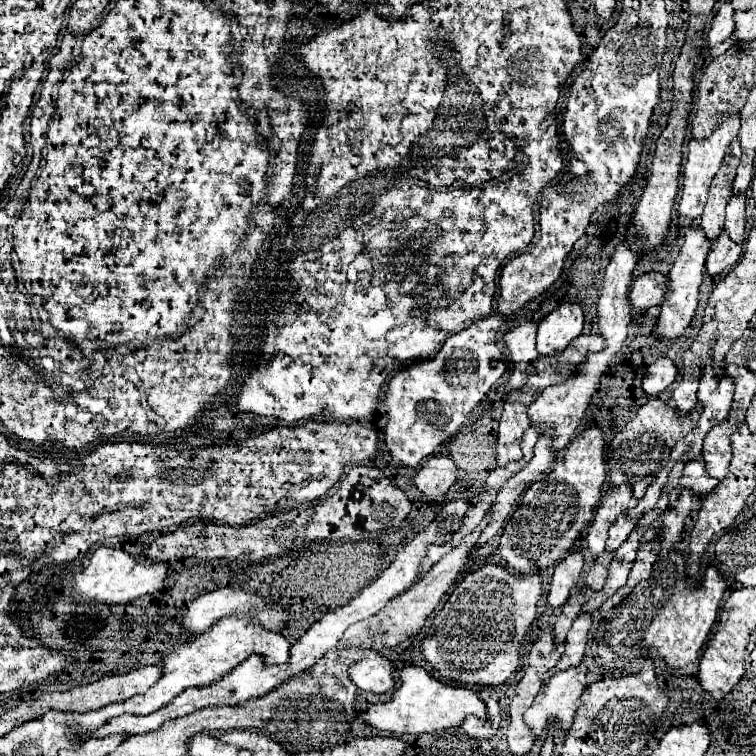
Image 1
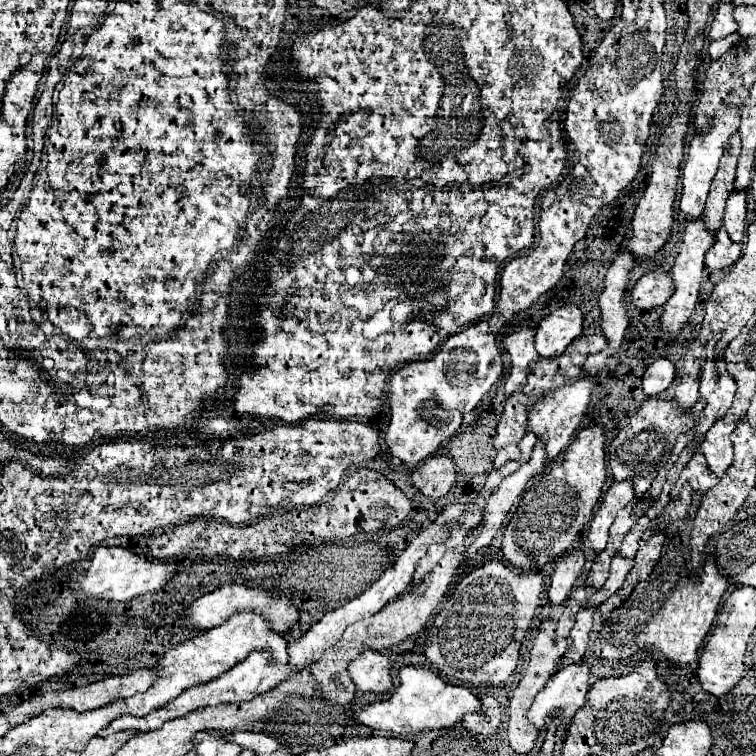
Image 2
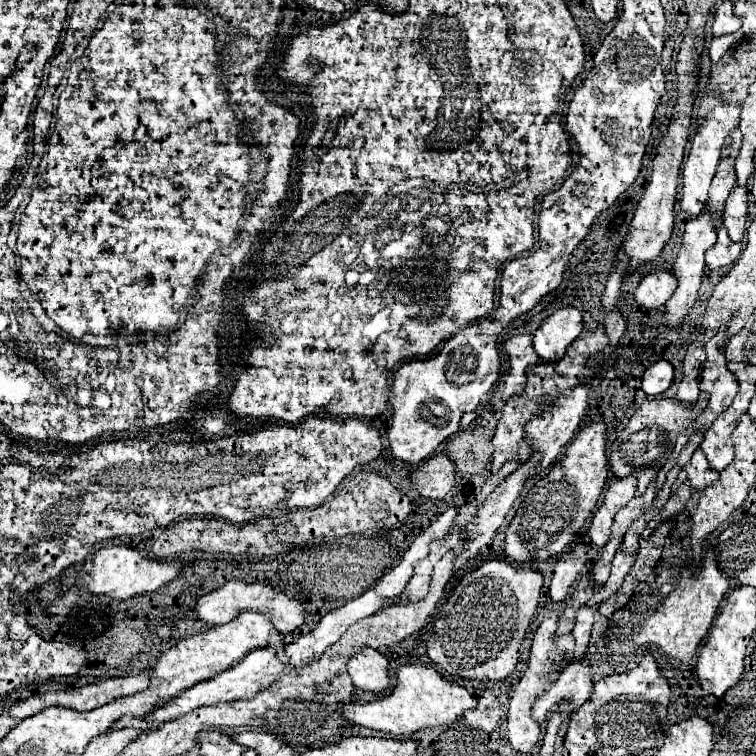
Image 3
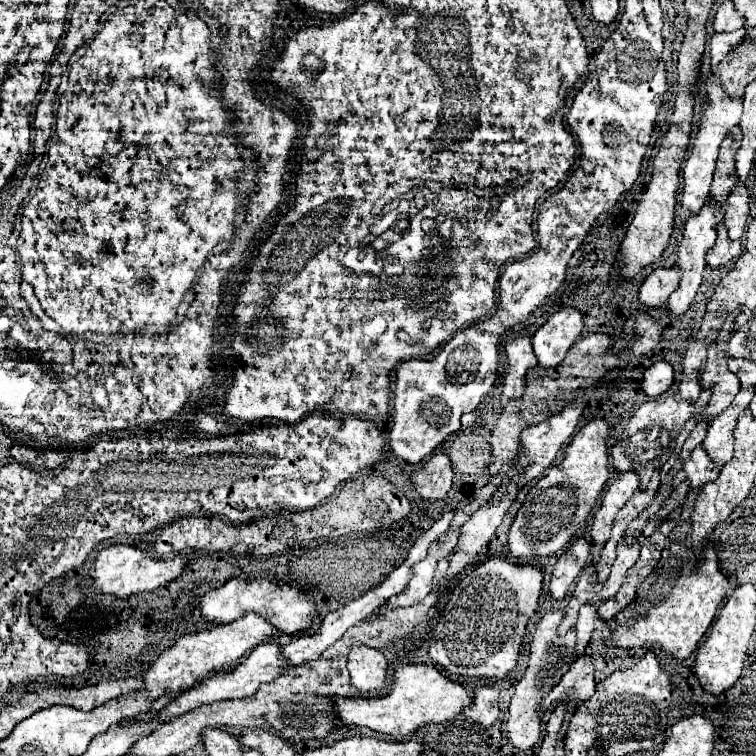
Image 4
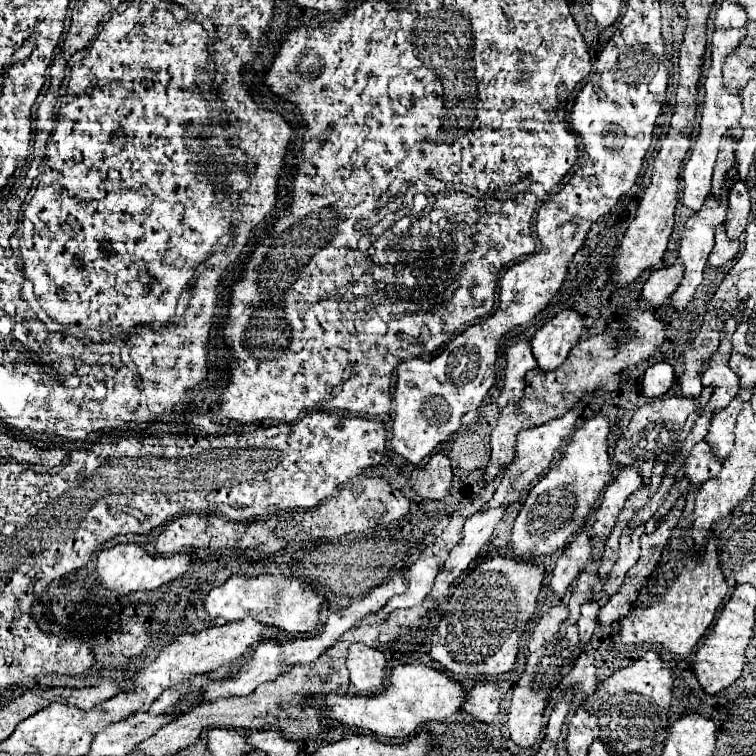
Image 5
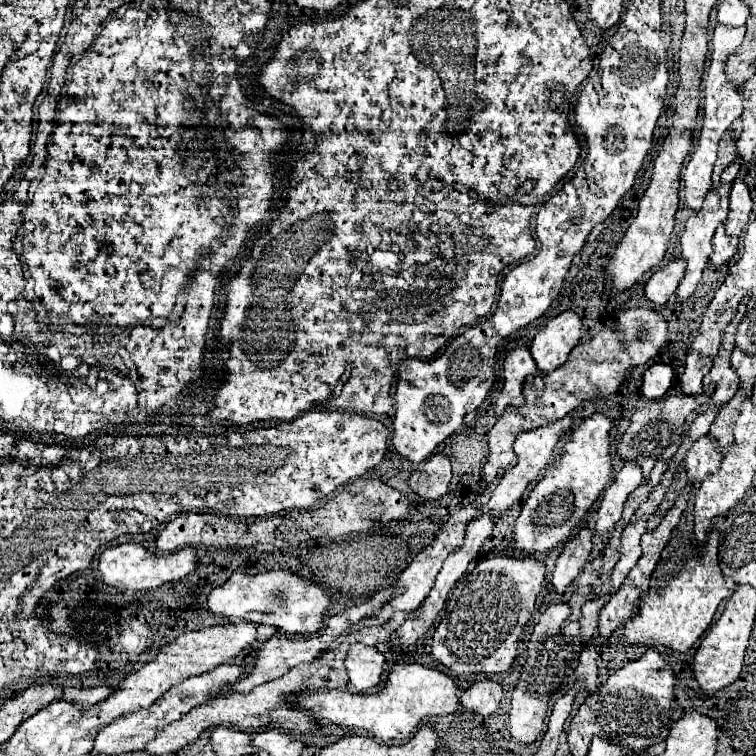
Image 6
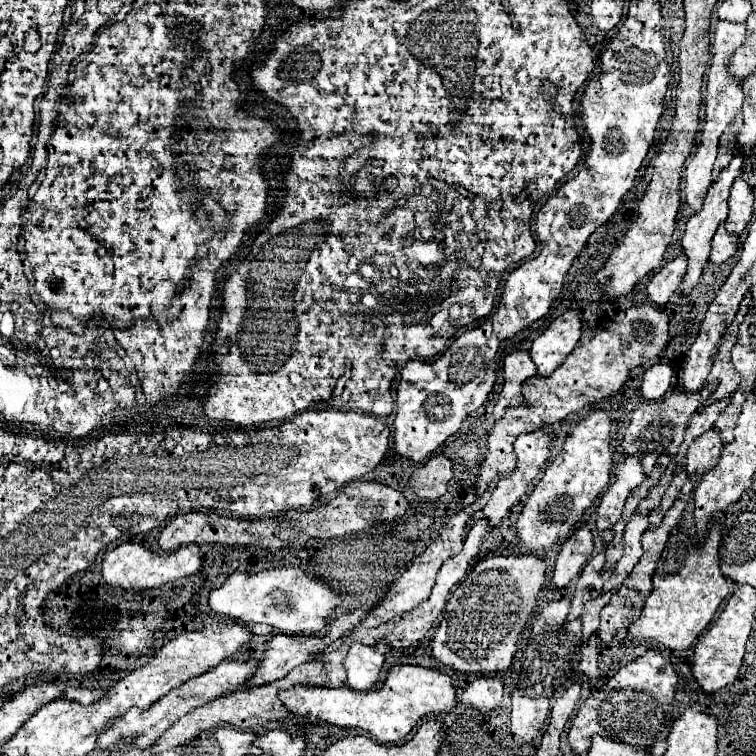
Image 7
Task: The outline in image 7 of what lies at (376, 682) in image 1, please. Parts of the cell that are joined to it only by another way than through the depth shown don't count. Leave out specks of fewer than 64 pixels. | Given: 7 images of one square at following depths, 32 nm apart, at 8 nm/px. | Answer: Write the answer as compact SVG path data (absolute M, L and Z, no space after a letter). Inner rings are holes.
M352 644L344 660L344 668L348 672L348 686L358 692L370 690L372 686L376 686L382 666L384 656L374 646Z

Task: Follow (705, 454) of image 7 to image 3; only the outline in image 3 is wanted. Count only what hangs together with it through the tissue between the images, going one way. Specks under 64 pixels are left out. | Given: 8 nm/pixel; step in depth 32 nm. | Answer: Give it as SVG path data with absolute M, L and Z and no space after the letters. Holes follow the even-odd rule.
M700 448L694 452L692 460L684 466L684 472L694 490L698 490L698 488L704 490L704 488L708 488L708 484L714 484L718 480L718 474L710 468L710 464Z

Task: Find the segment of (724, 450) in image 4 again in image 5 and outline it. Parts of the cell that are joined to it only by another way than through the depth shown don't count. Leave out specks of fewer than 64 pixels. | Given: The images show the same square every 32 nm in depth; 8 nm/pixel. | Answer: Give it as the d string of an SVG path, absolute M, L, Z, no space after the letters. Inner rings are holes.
M710 428L706 442L718 460L726 460L734 446L734 428Z

